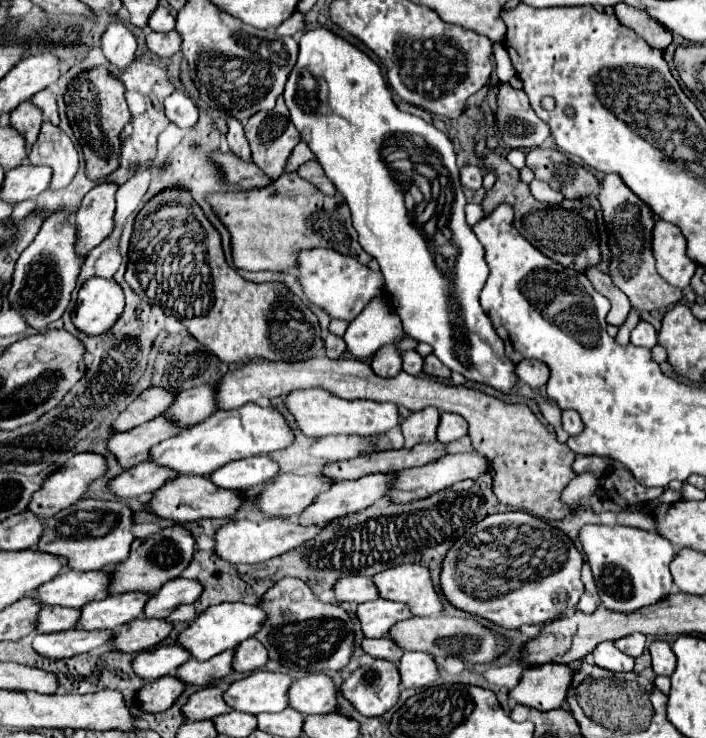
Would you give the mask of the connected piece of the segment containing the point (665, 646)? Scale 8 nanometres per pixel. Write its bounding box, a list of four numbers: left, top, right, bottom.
[649,640,677,676]

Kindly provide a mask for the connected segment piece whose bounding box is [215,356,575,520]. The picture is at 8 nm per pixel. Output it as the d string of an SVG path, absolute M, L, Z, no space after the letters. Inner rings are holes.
M327 356L301 362L251 360L217 380L215 400L217 408L233 410L247 402L287 396L299 388L323 388L345 400L363 398L393 402L413 412L435 406L441 412L459 414L469 424L469 438L475 452L485 456L493 466L493 494L501 504L543 520L561 520L569 514L569 508L561 504L561 490L575 478L575 472L571 470L575 452L569 450L567 444L561 444L555 432L549 432L525 404L505 404L499 398L473 388L441 384L439 380L405 372L399 372L395 378L379 378L363 360L331 360Z

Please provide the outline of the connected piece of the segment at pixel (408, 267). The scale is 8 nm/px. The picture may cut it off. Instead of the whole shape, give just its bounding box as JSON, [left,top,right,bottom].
[283,28,519,394]

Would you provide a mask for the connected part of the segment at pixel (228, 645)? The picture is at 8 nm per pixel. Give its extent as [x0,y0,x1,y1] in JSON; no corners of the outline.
[177,602,265,660]

